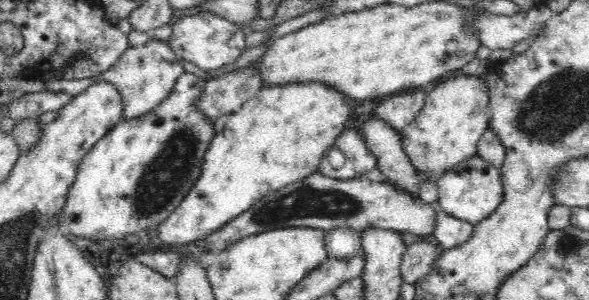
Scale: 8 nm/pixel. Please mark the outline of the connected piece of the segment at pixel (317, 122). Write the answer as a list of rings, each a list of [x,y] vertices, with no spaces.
[[[288,82],[264,86],[242,108],[232,113],[222,131],[217,132],[204,155],[201,175],[184,200],[166,220],[157,226],[157,234],[165,247],[187,245],[222,228],[240,213],[246,212],[261,196],[287,184],[302,180],[319,170],[322,158],[342,134],[354,103],[335,88],[321,82]]]

